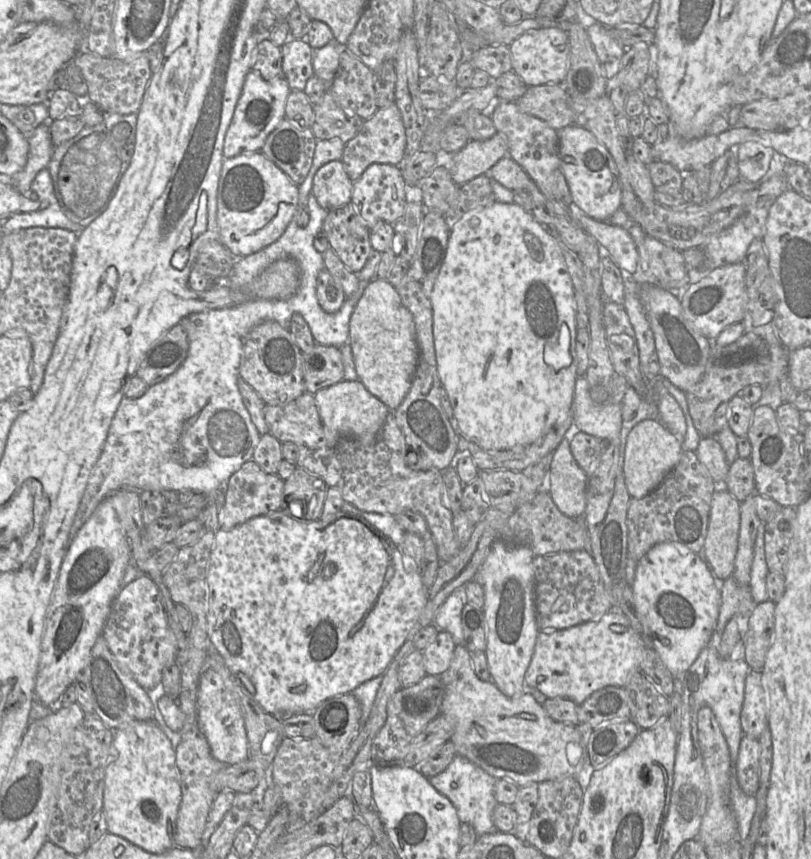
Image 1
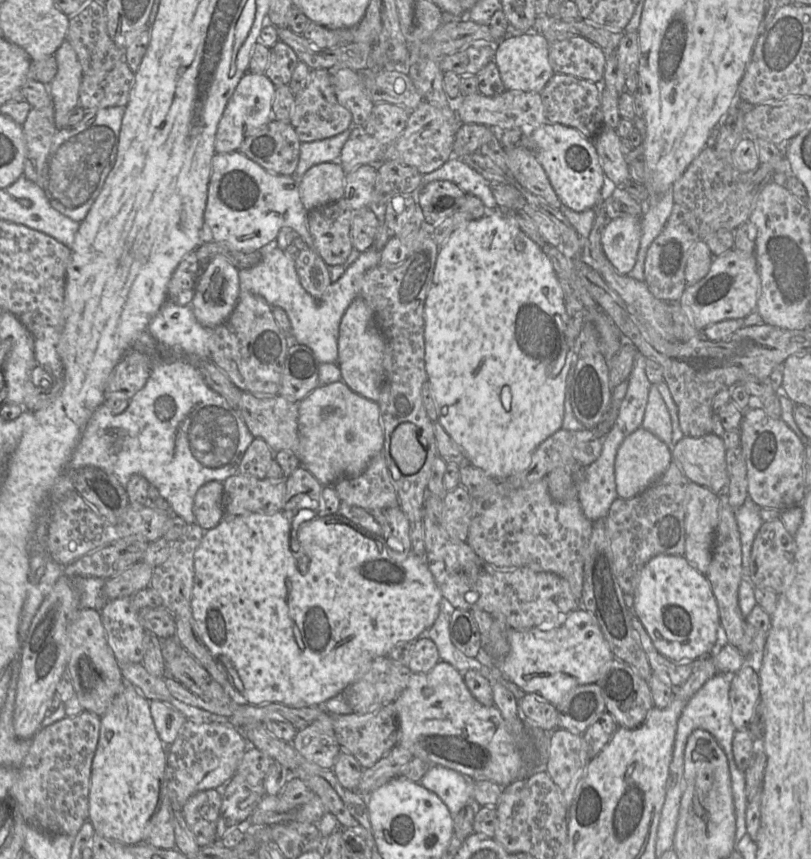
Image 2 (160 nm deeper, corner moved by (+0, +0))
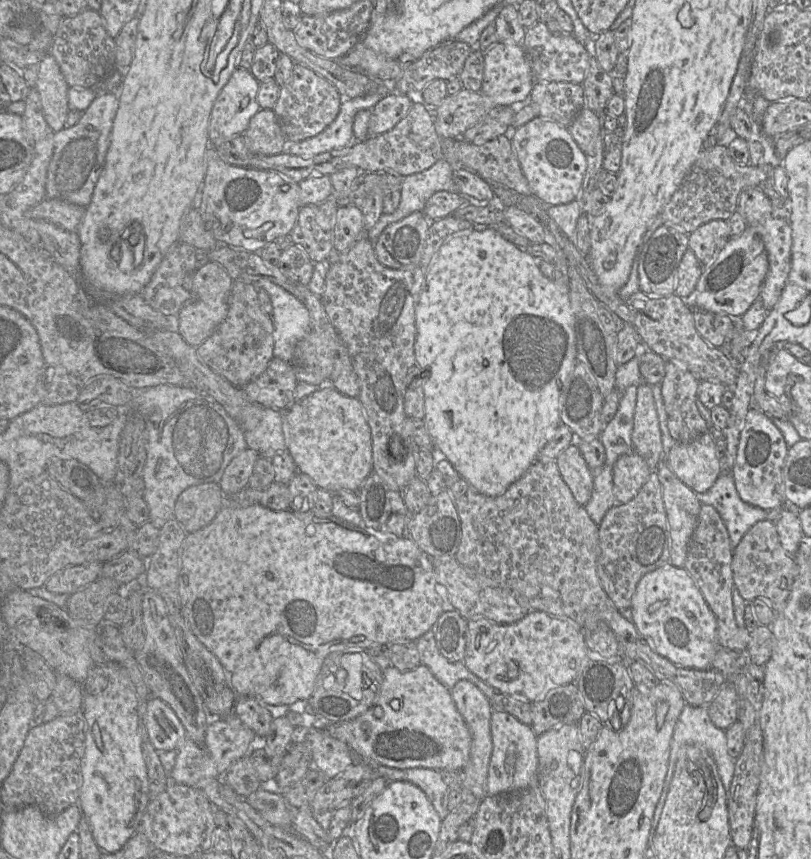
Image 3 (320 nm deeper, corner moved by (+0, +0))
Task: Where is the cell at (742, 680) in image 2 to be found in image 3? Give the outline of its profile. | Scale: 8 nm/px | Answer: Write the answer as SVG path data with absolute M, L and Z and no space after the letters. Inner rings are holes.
M726 681L706 707L712 723L725 731L738 721L738 695L734 686Z

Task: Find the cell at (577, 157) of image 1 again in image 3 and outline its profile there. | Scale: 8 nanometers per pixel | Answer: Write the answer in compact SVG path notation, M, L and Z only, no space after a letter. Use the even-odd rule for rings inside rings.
M537 116L511 131L509 136L522 172L536 198L550 205L575 201L582 187L587 162L584 152L566 127Z

